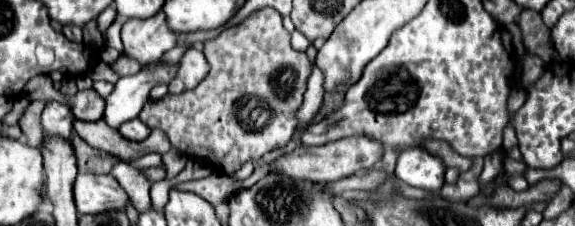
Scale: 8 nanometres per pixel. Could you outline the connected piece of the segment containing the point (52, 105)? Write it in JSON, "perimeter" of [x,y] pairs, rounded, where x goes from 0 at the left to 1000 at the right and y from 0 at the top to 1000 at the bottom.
{"perimeter":[[[83,447],[73,491],[73,571],[80,606],[108,606],[118,615],[125,588],[129,509],[118,465],[101,447]]]}

